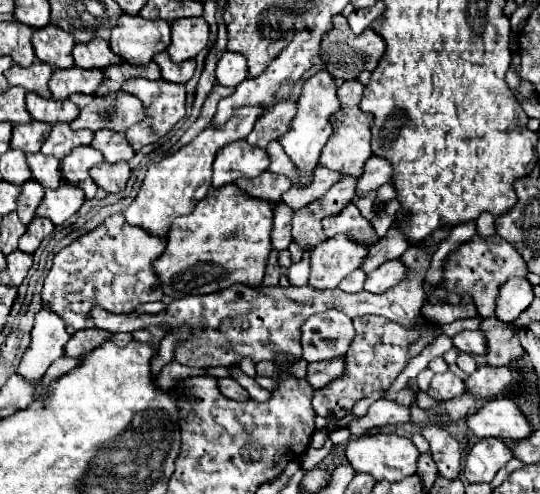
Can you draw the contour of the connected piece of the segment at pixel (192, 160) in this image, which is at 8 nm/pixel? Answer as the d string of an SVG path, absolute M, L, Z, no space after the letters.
M241 106L233 112L233 116L223 126L209 124L187 146L183 146L175 154L163 158L159 164L153 164L145 174L145 180L137 192L137 198L125 210L125 218L129 220L129 224L143 226L151 234L165 238L171 222L179 216L193 212L195 204L201 198L205 198L205 194L211 190L211 164L215 160L217 150L229 142L247 138L247 134L253 130L253 124L257 122L257 118L261 114L263 114L263 110L259 106Z

